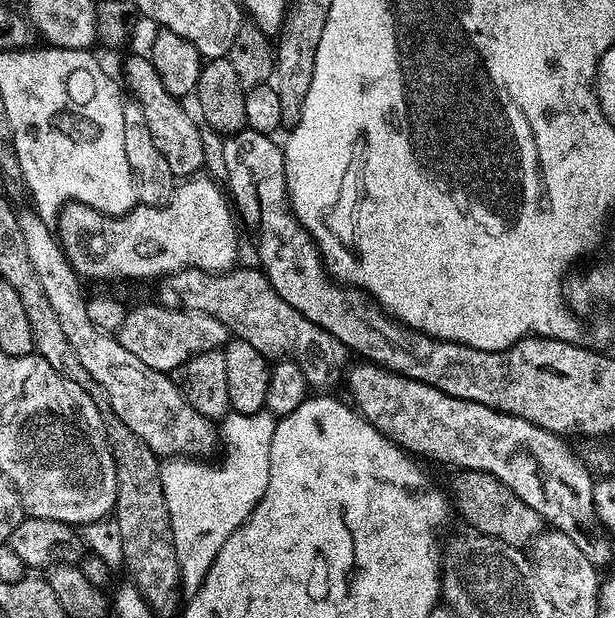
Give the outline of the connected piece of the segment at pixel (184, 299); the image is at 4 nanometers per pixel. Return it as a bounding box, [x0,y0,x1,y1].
[157,266,348,390]

